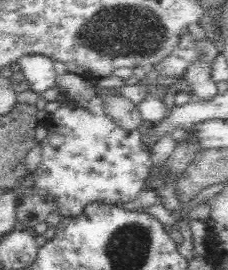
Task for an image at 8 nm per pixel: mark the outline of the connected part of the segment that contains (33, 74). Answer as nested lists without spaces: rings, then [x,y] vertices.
[[[27,54],[20,57],[17,62],[20,63],[26,79],[24,86],[38,95],[53,87],[57,77],[53,61],[54,59],[43,54]]]

